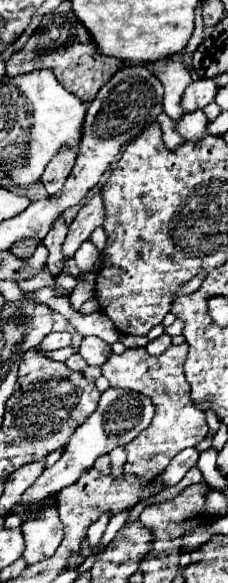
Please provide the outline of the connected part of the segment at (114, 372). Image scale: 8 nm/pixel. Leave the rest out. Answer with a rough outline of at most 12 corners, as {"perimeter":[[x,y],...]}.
{"perimeter":[[187,345],[125,349],[103,363],[111,387],[155,403],[127,443],[125,473],[151,481],[209,433],[183,373]]}

